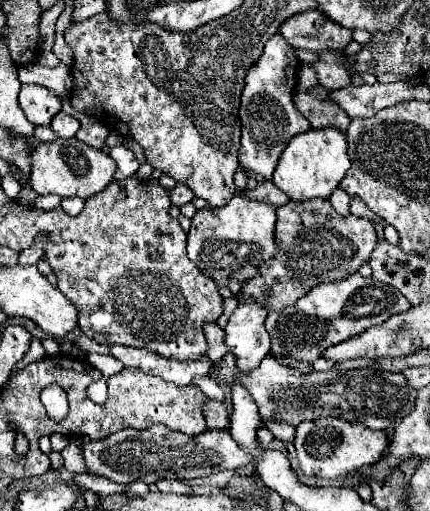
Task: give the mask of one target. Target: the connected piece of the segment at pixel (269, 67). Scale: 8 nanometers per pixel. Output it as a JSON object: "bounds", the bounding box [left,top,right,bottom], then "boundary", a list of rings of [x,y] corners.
{"bounds":[239,34,311,180],"boundary":[[[275,34],[265,44],[261,58],[247,72],[245,88],[241,94],[239,118],[243,128],[241,128],[239,166],[245,172],[253,172],[269,180],[273,176],[281,152],[289,144],[289,138],[307,132],[311,128],[309,120],[295,108],[293,102],[293,94],[297,86],[295,72],[297,72],[297,56],[293,46],[281,34]]]}

